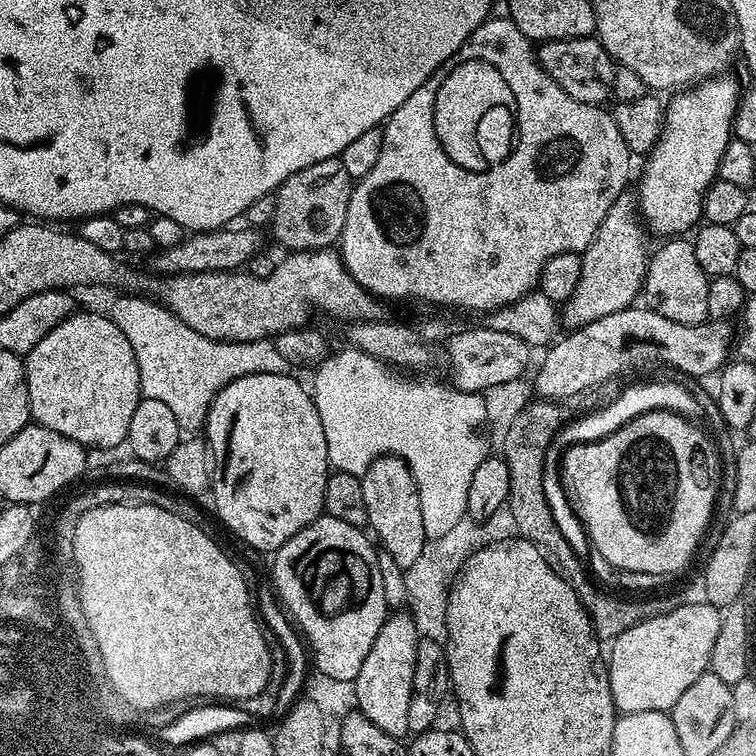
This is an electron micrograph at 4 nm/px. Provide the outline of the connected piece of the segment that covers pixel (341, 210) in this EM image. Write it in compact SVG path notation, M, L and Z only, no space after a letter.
M338 158L314 162L286 178L276 189L276 205L270 232L288 252L309 252L311 248L332 248L346 226L346 210L354 182Z

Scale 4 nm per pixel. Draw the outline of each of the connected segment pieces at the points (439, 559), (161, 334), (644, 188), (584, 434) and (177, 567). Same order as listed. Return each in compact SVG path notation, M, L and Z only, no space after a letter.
M465 518L442 538L428 540L422 548L420 557L417 557L417 561L413 566L405 569L408 600L406 608L414 618L415 629L422 638L447 637L446 610L449 609L449 595L466 555L469 555L472 550L470 527L472 527L471 521Z
M120 294L112 304L114 326L126 334L138 362L140 395L162 402L174 414L181 433L196 434L203 429L212 399L230 382L246 374L285 374L290 365L271 339L232 342L211 340L190 330L163 304L144 294Z
M729 74L710 76L683 90L677 91L664 110L664 126L654 147L646 154L644 173L640 176L638 189L638 211L649 233L657 232L660 238L676 238L689 228L695 229L701 223L704 211L702 202L712 181L717 179L718 162L722 150L726 150L729 140L733 139L732 123L736 107L742 95L742 87Z
M648 378L645 384L632 384L629 388L624 388L616 397L613 398L609 404L604 404L601 408L596 408L593 412L588 412L585 416L577 415L575 418L568 421L563 428L557 432L556 437L552 439L552 448L556 450L563 450L571 448L573 444L585 444L591 440L600 440L603 436L609 436L618 431L622 426L626 426L634 418L638 418L647 412L658 412L661 410L671 410L684 416L688 420L699 421L700 417L700 404L696 401L696 396L688 388L683 388L676 380L652 380L656 378Z
M104 502L100 508L82 514L74 534L71 554L83 581L84 609L87 609L92 628L95 628L94 638L100 640L98 649L103 651L104 666L108 667L108 673L112 676L116 688L123 692L128 700L144 707L161 703L176 706L179 700L184 700L187 696L221 696L219 699L224 702L244 702L240 700L254 699L267 686L268 679L272 676L272 652L268 649L269 637L254 607L254 596L248 593L248 584L244 581L239 566L203 532L205 529L201 525L191 524L186 518L170 510L162 510L153 504L123 503Z

